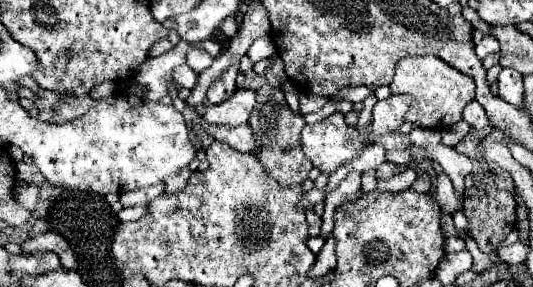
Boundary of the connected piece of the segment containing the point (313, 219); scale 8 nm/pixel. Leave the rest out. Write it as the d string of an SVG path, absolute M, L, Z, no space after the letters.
M307 207L307 223L309 223L309 235L317 237L319 229L321 229L321 217L315 215L313 207Z

